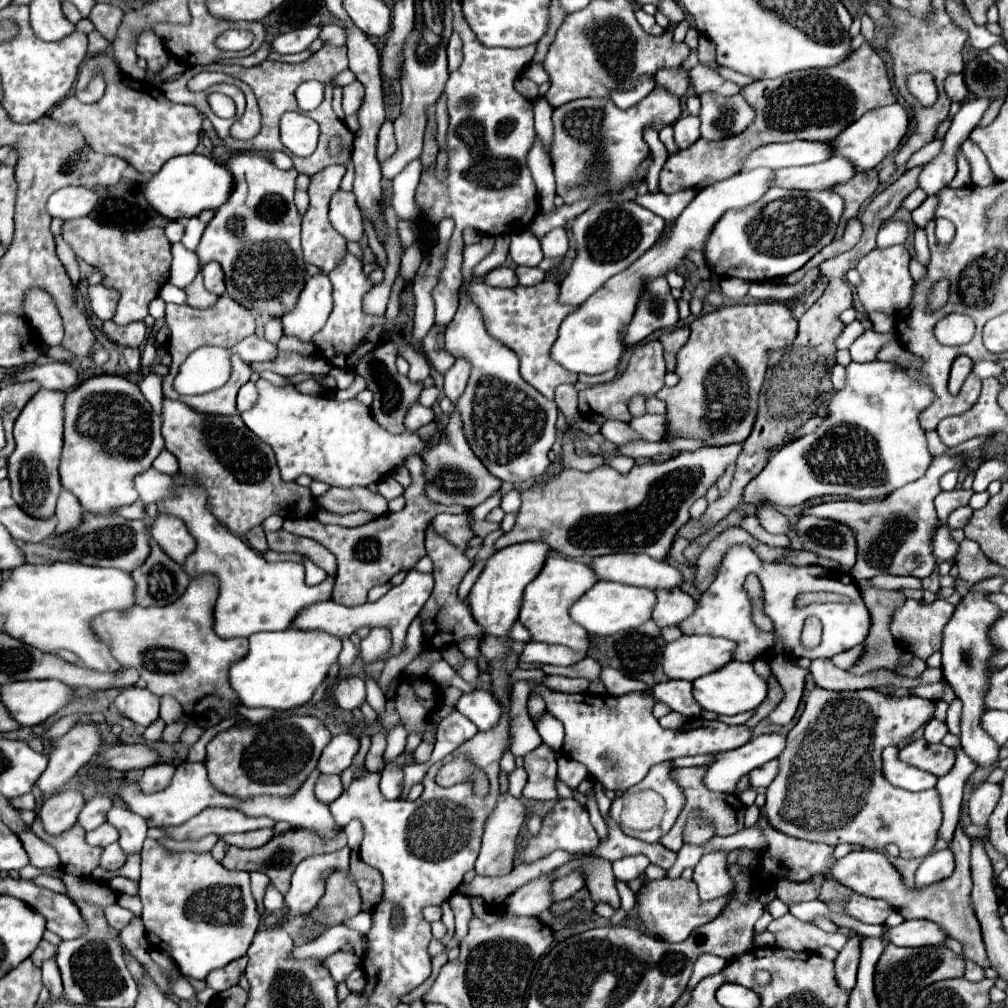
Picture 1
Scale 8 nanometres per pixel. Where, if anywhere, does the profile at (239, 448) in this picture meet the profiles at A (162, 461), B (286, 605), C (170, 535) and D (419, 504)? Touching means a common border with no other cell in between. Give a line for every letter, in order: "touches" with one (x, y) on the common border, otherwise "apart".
A: touches (174, 456)
B: touches (213, 514)
C: apart
D: touches (299, 517)

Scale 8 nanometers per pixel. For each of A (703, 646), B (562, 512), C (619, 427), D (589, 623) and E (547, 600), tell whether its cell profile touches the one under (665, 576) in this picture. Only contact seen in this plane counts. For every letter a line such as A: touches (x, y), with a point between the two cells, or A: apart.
A: apart
B: touches (631, 552)
C: apart
D: touches (628, 584)
E: touches (593, 571)

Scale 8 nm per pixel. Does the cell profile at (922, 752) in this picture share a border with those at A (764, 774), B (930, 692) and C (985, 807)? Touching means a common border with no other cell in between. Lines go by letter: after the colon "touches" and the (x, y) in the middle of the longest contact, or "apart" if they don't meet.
A: apart
B: apart
C: apart

